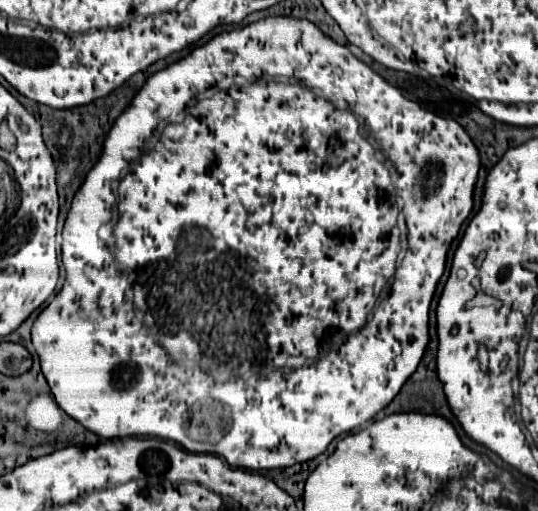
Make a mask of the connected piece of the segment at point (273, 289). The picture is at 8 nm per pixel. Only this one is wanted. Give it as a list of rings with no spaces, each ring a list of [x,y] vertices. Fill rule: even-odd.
[[[265,17],[265,19],[259,19],[259,21],[249,23],[249,25],[245,25],[245,27],[237,27],[237,29],[233,29],[233,31],[225,31],[225,33],[219,33],[219,35],[211,37],[207,43],[195,47],[195,49],[193,49],[189,55],[185,55],[183,59],[179,59],[179,61],[167,65],[165,69],[153,73],[153,75],[143,83],[143,87],[135,93],[135,97],[131,99],[131,103],[123,109],[123,113],[117,117],[117,121],[115,121],[113,127],[109,129],[109,133],[107,133],[107,137],[105,137],[105,141],[103,141],[103,149],[101,149],[99,161],[97,161],[97,163],[91,167],[91,171],[85,175],[83,185],[79,187],[79,191],[75,193],[75,197],[73,197],[73,201],[71,201],[71,209],[69,209],[69,213],[67,213],[65,227],[63,227],[63,233],[61,233],[61,235],[63,235],[63,243],[61,243],[61,261],[63,261],[65,273],[67,273],[67,275],[65,275],[65,283],[63,283],[61,291],[51,299],[51,303],[39,313],[39,317],[33,321],[33,327],[31,327],[31,341],[33,341],[33,347],[35,347],[37,355],[39,355],[41,371],[43,371],[43,375],[45,375],[49,387],[51,387],[51,393],[55,395],[55,401],[59,403],[59,407],[61,407],[69,417],[73,417],[73,419],[79,421],[85,429],[91,429],[95,435],[99,435],[99,437],[103,437],[103,439],[129,437],[129,435],[145,435],[145,437],[169,439],[169,441],[179,443],[181,447],[185,447],[185,449],[191,451],[191,453],[215,453],[215,455],[219,455],[219,457],[225,457],[225,461],[227,461],[229,465],[233,465],[233,467],[243,467],[243,469],[253,469],[253,471],[259,471],[259,469],[277,469],[277,467],[291,467],[291,465],[295,465],[295,463],[303,463],[303,461],[315,459],[317,455],[321,455],[321,453],[329,447],[329,443],[331,443],[335,437],[339,437],[341,433],[353,431],[355,427],[361,427],[363,423],[367,423],[369,419],[373,419],[383,407],[387,407],[387,405],[393,401],[393,397],[399,393],[399,389],[403,387],[403,383],[415,373],[415,369],[417,369],[417,365],[419,365],[419,361],[421,361],[421,357],[423,357],[423,353],[425,353],[425,349],[427,349],[427,345],[429,345],[429,341],[431,341],[431,337],[429,337],[429,307],[431,307],[435,289],[437,289],[437,285],[439,285],[439,281],[441,281],[441,277],[443,277],[443,273],[445,273],[449,247],[451,247],[453,239],[459,235],[461,225],[465,223],[465,219],[467,219],[467,217],[471,215],[471,211],[473,211],[473,189],[475,189],[475,183],[477,183],[477,177],[479,177],[479,169],[481,169],[479,151],[477,151],[475,143],[471,141],[471,137],[465,133],[465,129],[463,129],[457,121],[453,121],[453,119],[443,119],[443,117],[439,117],[439,115],[435,115],[435,113],[431,113],[431,111],[421,109],[415,101],[409,101],[407,97],[403,97],[401,91],[399,91],[397,87],[393,87],[393,85],[391,85],[389,81],[385,81],[379,73],[375,73],[373,69],[369,69],[369,65],[365,65],[363,61],[359,61],[347,47],[343,47],[343,45],[339,45],[337,41],[333,41],[329,35],[325,35],[317,25],[313,25],[313,23],[307,21],[307,19],[295,19],[295,17]],[[223,75],[229,75],[229,77],[241,75],[241,77],[249,79],[251,83],[247,83],[247,85],[231,85],[229,89],[217,91],[217,93],[213,93],[213,95],[209,95],[209,97],[199,97],[201,93],[205,93],[207,89],[211,89]],[[327,99],[329,99],[331,103],[339,105],[339,109],[333,107]],[[355,115],[361,117],[365,125],[359,123],[359,119],[357,119]],[[171,117],[183,117],[183,119],[177,121],[177,123],[171,123]],[[161,125],[165,125],[165,127],[163,127],[163,131],[161,131],[157,143],[155,143],[155,147],[143,149],[143,141],[147,141],[147,137],[151,137],[151,129],[159,129]],[[379,149],[383,151],[383,155],[385,155],[387,159],[391,159],[391,161],[395,163],[395,169],[397,169],[397,175],[399,175],[397,181],[395,181],[397,199],[403,201],[403,213],[405,213],[405,221],[407,221],[409,251],[407,251],[407,255],[405,255],[405,259],[401,261],[399,267],[397,267],[397,255],[399,255],[399,251],[401,251],[401,237],[399,237],[399,229],[397,229],[397,215],[399,215],[399,211],[397,211],[397,207],[395,207],[393,201],[391,201],[391,195],[395,193],[395,187],[393,187],[393,181],[391,181],[391,173],[389,173],[389,169],[385,167],[385,157],[381,155]],[[111,181],[119,181],[119,189],[117,189],[117,195],[119,195],[119,203],[117,203],[119,221],[117,221],[117,225],[115,225],[115,229],[113,229],[113,237],[115,237],[115,249],[113,249],[113,253],[115,253],[115,255],[113,255],[111,249],[97,237],[97,229],[99,229],[103,223],[107,223],[107,221],[111,219],[113,205],[115,205],[115,195],[113,195],[113,189],[111,189]],[[115,259],[117,259],[121,265],[127,267],[131,289],[129,289],[127,277],[123,277],[123,271],[119,269],[119,263],[117,263]],[[393,275],[395,275],[395,281],[393,281],[393,285],[391,285],[391,295],[389,295],[389,299],[387,299],[379,309],[375,309],[375,303],[377,303],[381,291],[383,291],[385,285],[393,279]],[[227,407],[229,407],[229,411],[231,411],[231,429],[229,429],[229,433],[223,433],[223,431],[227,431]]]

